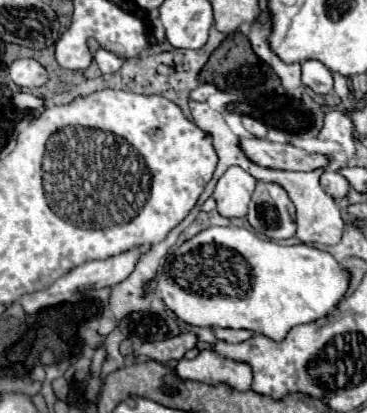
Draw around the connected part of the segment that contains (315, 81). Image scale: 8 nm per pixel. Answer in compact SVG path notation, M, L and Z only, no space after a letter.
M309 59L301 63L303 67L303 85L311 87L315 93L329 93L333 89L333 73L321 61Z

